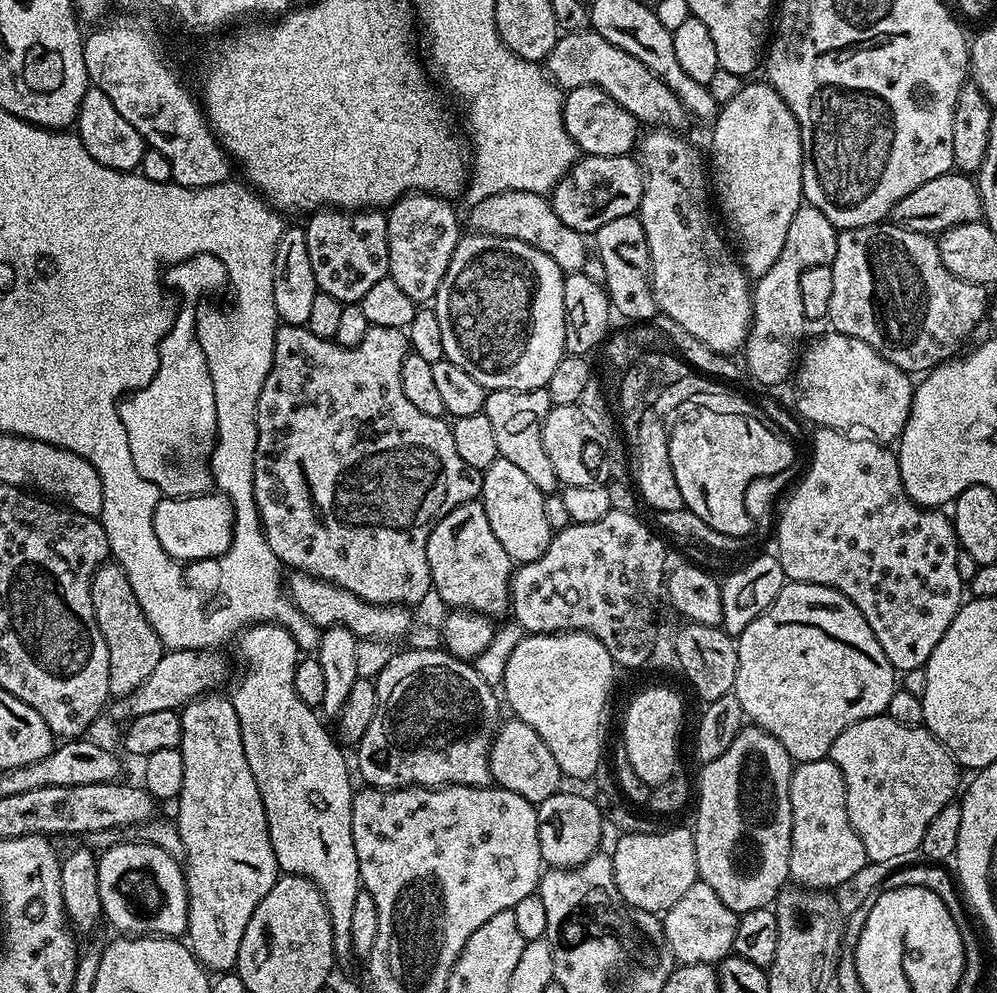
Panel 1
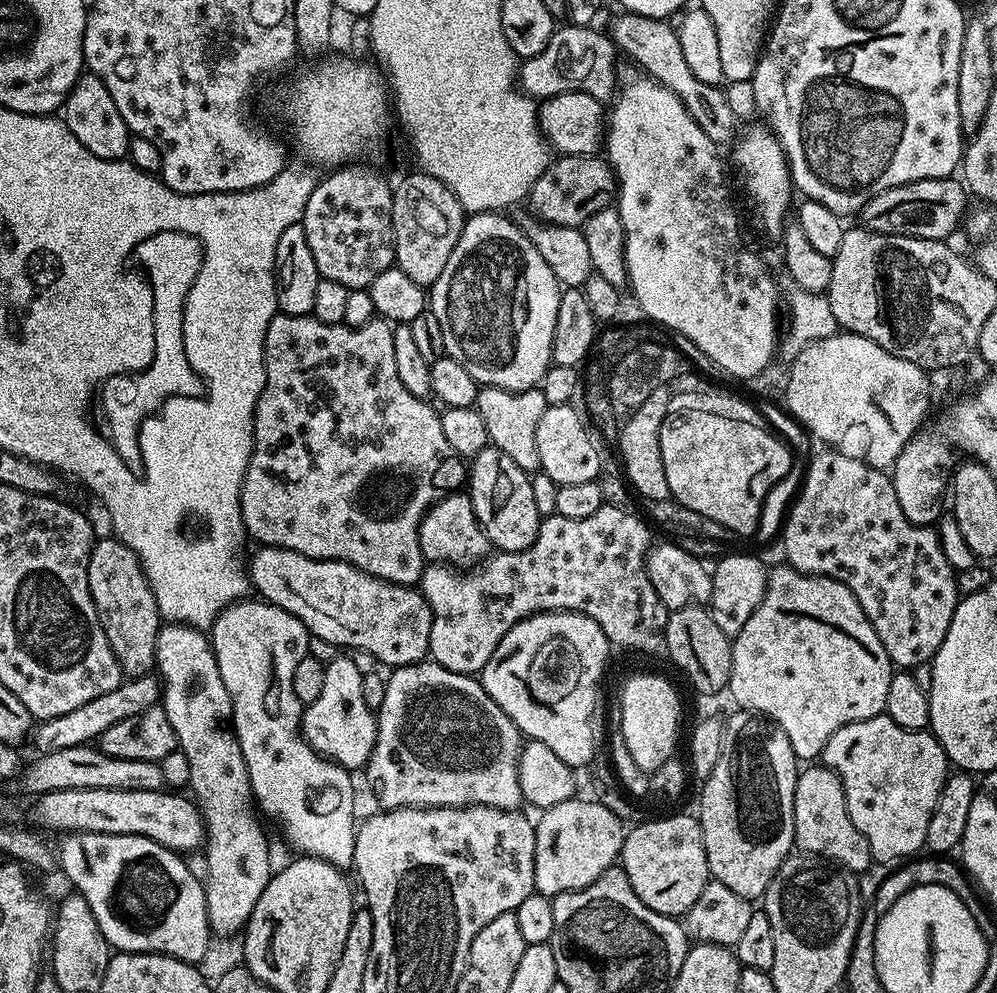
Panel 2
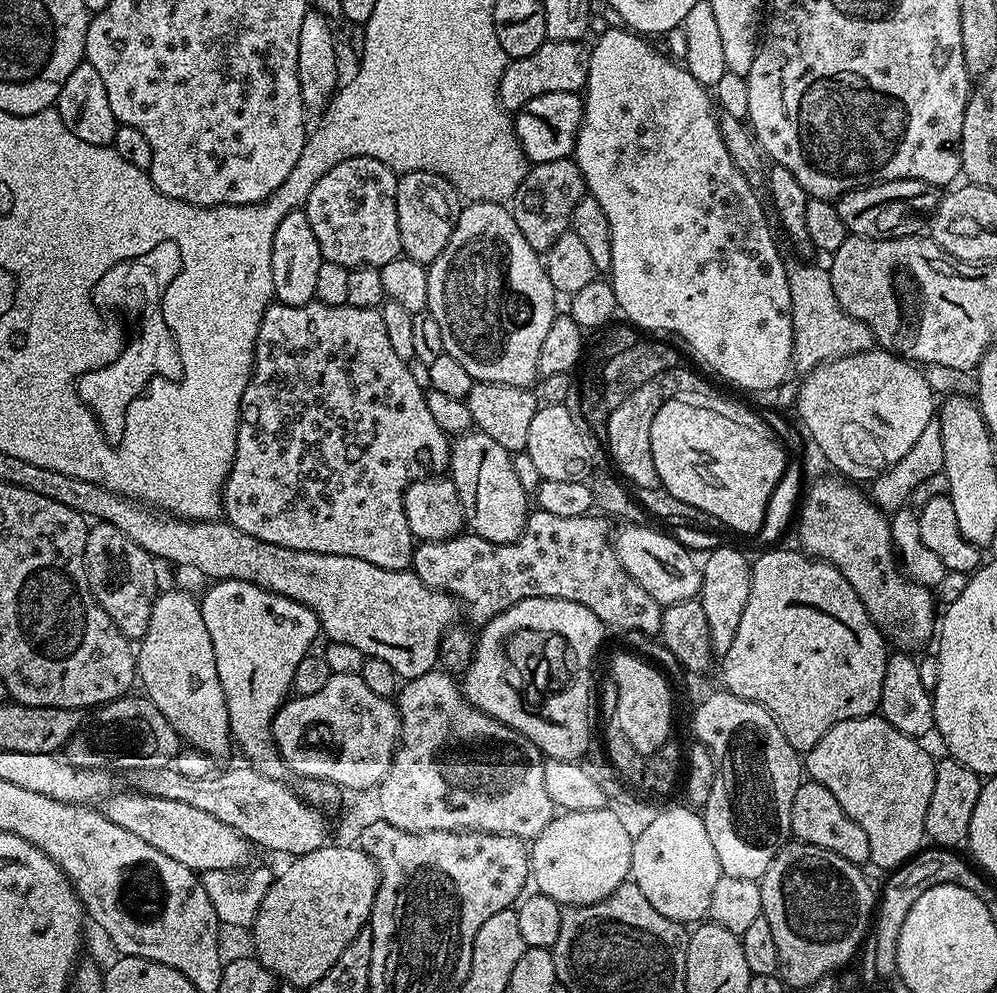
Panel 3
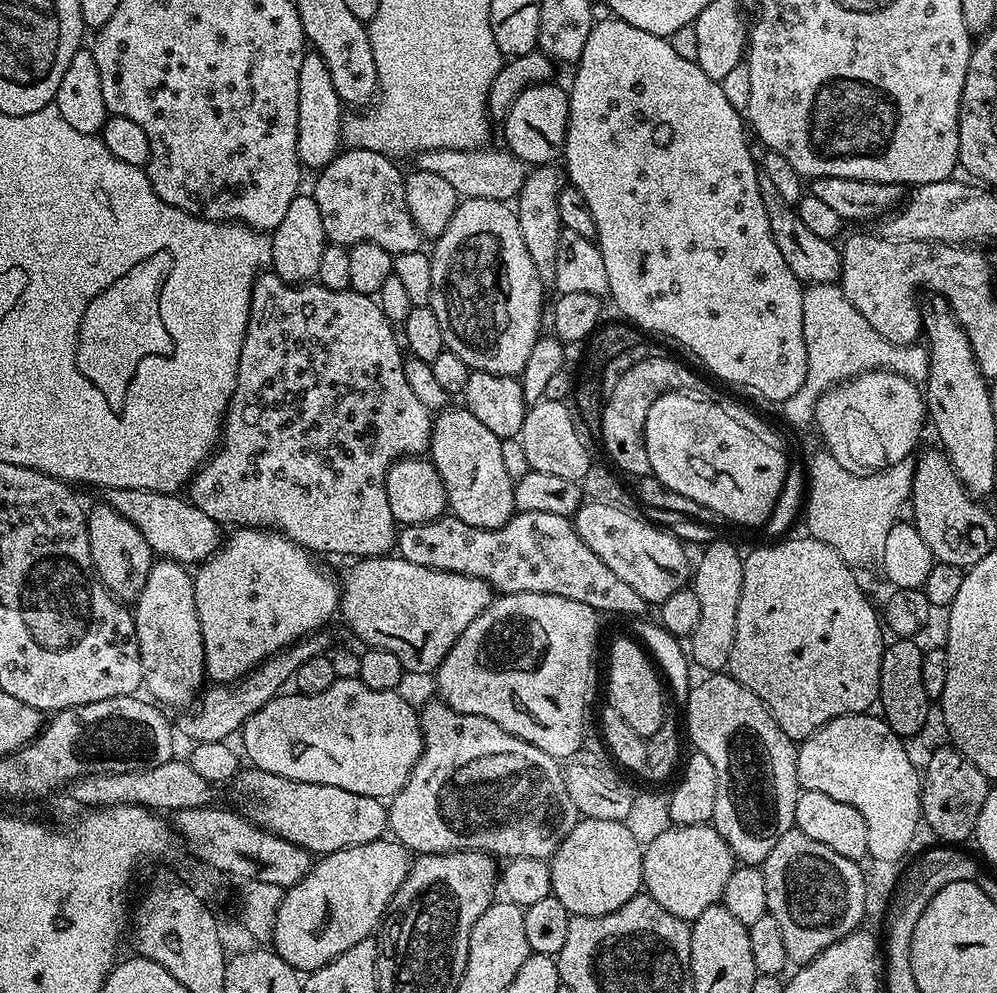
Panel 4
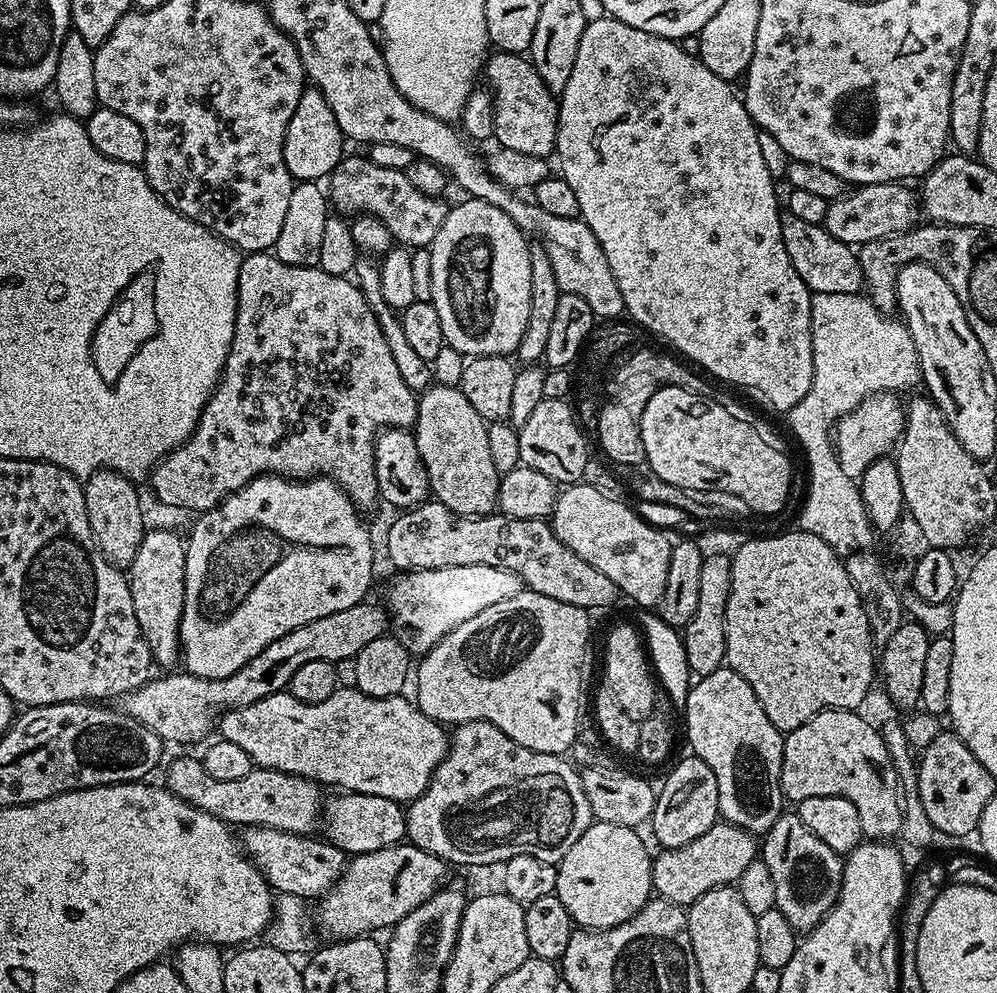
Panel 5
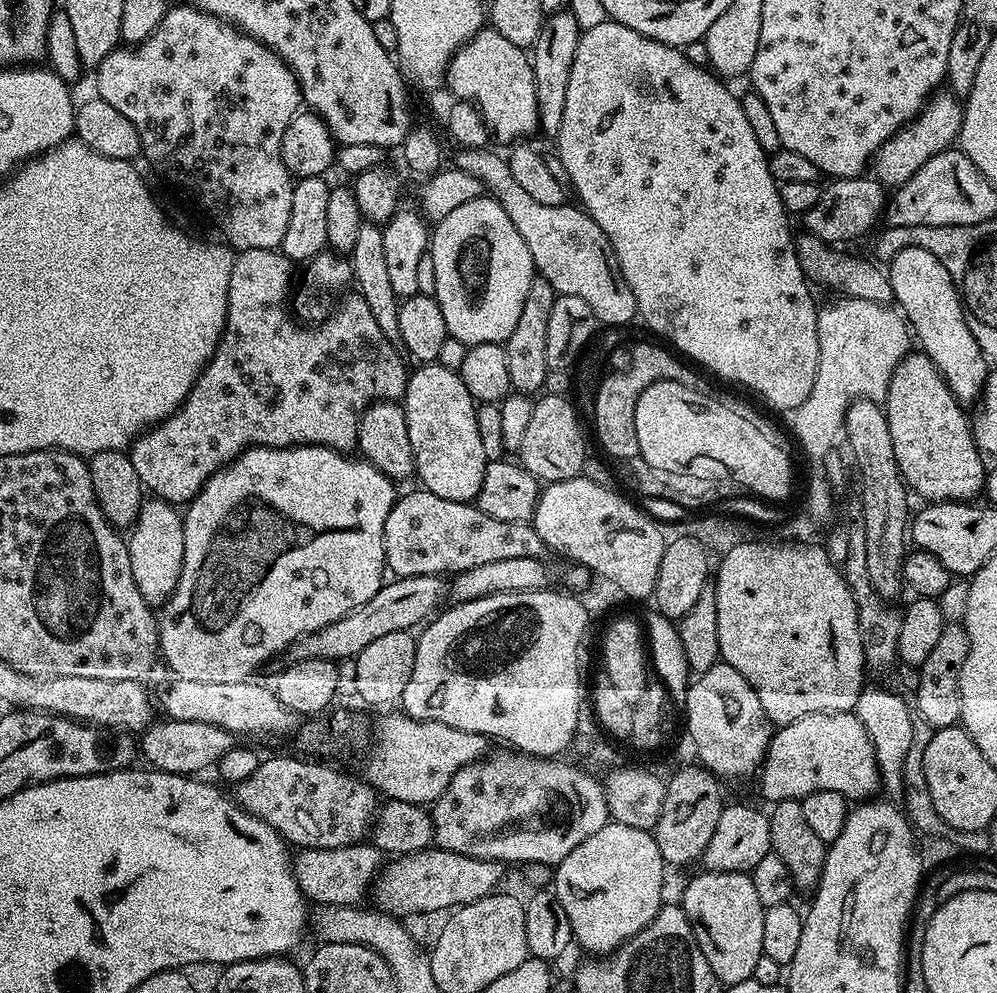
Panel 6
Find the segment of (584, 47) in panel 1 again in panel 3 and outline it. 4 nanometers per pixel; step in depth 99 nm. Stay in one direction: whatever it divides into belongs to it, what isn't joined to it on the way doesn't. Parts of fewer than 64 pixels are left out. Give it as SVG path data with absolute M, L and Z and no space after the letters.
M545 42L534 54L530 54L521 60L512 60L500 79L500 104L505 112L515 114L525 104L542 94L554 94L555 92L579 93L588 82L588 61L585 53L584 55L580 53L580 47L581 45L576 42Z

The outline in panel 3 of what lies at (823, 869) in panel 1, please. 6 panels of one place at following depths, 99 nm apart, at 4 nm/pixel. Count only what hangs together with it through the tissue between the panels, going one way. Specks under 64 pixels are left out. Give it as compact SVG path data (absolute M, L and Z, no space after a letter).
M815 782L801 783L790 806L790 826L792 836L799 843L830 850L851 864L864 866L870 861L870 841L866 838L866 830L862 830L862 826L851 820L842 806L838 806L838 798L834 798L826 786Z

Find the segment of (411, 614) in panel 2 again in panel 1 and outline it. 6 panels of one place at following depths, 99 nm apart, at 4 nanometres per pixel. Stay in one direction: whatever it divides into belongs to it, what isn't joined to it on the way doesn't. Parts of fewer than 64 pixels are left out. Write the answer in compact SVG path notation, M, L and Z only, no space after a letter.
M292 572L289 577L286 580L288 599L292 600L294 606L321 630L333 628L340 624L343 628L350 629L360 640L382 640L385 642L393 642L392 640L406 635L408 631L408 635L413 631L414 623L412 624L412 616L408 613L411 611L407 607L398 604L371 604L354 594L350 594L350 590L342 590L325 580L316 580L305 572Z

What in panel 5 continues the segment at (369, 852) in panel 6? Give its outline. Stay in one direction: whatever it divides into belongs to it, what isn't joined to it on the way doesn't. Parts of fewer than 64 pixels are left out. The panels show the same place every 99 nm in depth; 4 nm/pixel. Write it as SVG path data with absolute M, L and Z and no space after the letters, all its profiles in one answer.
M244 828L238 836L248 859L268 879L269 888L305 898L319 898L329 892L344 872L346 863L346 854L341 848L316 838L312 834L299 836L273 828Z

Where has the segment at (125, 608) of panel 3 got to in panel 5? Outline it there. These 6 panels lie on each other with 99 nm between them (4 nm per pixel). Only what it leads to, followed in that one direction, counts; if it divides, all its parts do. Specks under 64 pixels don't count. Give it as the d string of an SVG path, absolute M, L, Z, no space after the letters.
M95 472L87 477L84 484L86 498L86 514L90 521L91 532L94 534L99 548L113 565L119 568L129 567L138 550L142 538L148 531L144 525L144 508L140 505L140 496L136 493L137 485L117 472Z

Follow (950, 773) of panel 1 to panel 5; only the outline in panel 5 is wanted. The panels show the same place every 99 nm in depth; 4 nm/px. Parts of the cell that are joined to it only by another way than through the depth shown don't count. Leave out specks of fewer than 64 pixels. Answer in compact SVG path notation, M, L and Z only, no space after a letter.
M827 708L814 718L810 718L802 726L798 726L784 738L784 753L782 754L782 774L780 785L784 791L785 801L799 802L815 796L841 796L854 806L860 815L864 836L872 842L884 842L895 837L900 830L903 818L901 808L901 791L898 787L895 768L886 742L881 736L881 729L863 720L856 710L843 708Z

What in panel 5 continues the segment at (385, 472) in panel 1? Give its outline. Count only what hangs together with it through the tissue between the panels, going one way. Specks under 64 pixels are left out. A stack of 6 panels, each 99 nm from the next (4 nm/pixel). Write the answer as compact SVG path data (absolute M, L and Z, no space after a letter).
M271 251L249 252L240 261L238 270L238 306L236 307L236 325L234 338L227 341L228 357L222 363L220 380L212 391L212 397L200 415L200 421L192 432L192 437L185 444L180 444L168 453L150 473L152 492L168 508L185 508L191 514L208 512L216 508L230 494L244 488L256 476L275 474L289 478L327 478L335 482L342 491L352 499L352 503L361 510L367 510L372 503L380 500L378 478L374 450L376 437L381 430L390 428L411 429L416 422L417 393L412 392L402 382L402 374L398 374L398 366L390 354L390 346L386 346L386 338L378 326L378 318L374 318L374 310L366 302L359 288L348 276L326 274L318 266L303 268L290 266L282 262Z

